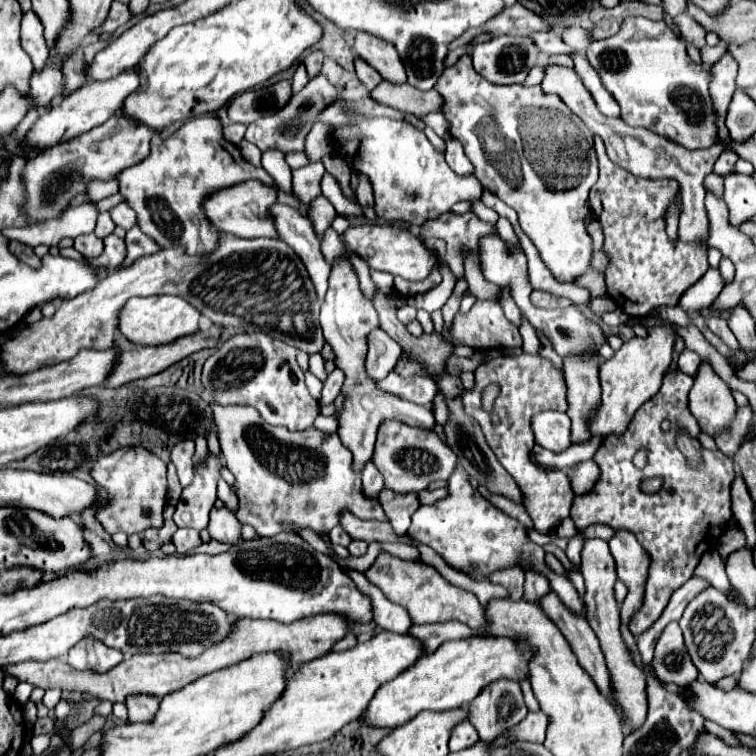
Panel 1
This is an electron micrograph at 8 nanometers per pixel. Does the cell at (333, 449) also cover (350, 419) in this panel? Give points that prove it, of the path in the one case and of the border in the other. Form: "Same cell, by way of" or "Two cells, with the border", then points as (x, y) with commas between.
Two cells, with the border (338, 432), (339, 437), (343, 442), (343, 445), (345, 445), (345, 447), (347, 447), (347, 449), (353, 454), (354, 470), (362, 472)

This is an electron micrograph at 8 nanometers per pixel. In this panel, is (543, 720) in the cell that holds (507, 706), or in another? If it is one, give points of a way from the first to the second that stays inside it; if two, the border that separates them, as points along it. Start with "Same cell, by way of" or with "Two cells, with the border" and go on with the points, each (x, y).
Two cells, with the border (494, 744), (501, 737), (508, 736), (508, 732), (518, 727), (530, 712)

